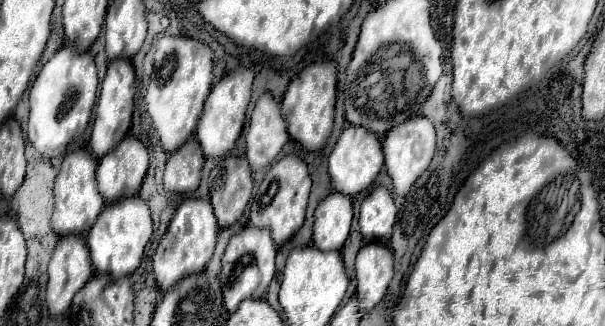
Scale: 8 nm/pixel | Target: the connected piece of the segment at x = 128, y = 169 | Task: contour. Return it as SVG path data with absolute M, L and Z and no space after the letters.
M128 136L98 162L98 190L108 204L120 198L136 196L140 192L146 170L148 150L140 140Z

